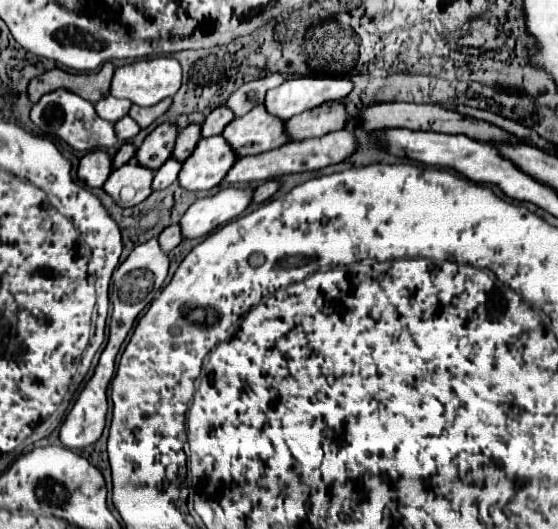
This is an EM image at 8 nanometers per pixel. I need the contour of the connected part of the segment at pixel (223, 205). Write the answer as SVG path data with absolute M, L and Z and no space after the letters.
M223 187L215 195L197 199L181 219L183 237L203 237L209 235L213 229L233 221L251 205L253 189L237 189L237 187Z

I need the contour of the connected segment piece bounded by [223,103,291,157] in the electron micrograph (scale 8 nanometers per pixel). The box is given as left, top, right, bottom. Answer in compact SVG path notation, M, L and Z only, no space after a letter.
M263 103L253 107L251 113L233 119L225 127L223 137L235 145L239 157L257 155L291 141L285 131L285 121L267 113Z

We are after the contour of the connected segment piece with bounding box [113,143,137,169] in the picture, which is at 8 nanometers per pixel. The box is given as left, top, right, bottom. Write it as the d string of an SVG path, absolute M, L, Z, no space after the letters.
M125 143L125 145L117 151L117 155L113 157L113 167L119 169L119 167L125 165L127 161L131 161L131 159L135 157L135 151L137 151L137 147L135 147L133 143Z

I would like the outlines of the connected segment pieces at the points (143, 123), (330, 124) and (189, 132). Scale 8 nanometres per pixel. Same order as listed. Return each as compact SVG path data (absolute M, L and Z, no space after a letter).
M163 99L163 103L151 105L151 107L139 107L139 105L131 105L129 109L129 117L133 117L141 129L149 127L157 117L161 117L171 105L171 99Z
M327 101L303 115L295 115L287 121L287 131L295 131L299 139L323 137L329 131L345 129L349 123L349 113L341 101Z
M193 123L193 125L185 127L183 131L179 131L179 139L177 139L173 157L175 157L177 161L185 161L185 159L193 153L195 145L199 143L199 139L201 139L201 125L195 125L195 123Z

